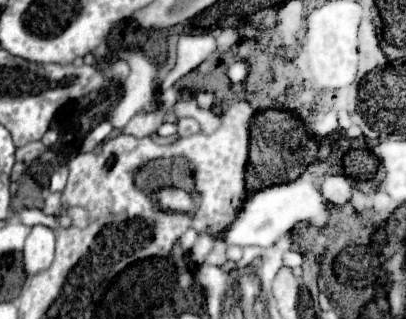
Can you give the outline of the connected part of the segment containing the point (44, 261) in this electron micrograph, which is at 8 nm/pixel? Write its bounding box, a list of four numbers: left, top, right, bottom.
[24,226,54,278]

